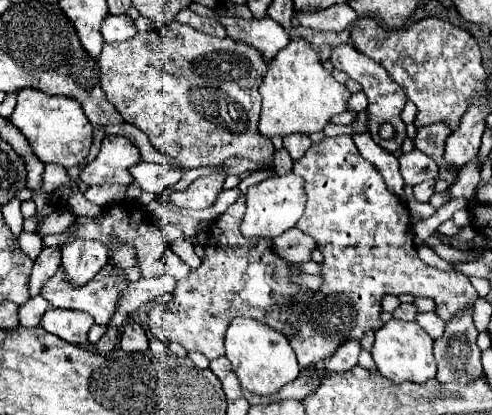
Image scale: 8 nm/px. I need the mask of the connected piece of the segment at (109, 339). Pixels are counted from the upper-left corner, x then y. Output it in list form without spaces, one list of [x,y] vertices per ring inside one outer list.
[[[108,326],[106,334],[98,340],[96,348],[98,348],[100,354],[108,354],[110,350],[116,348],[116,344],[118,344],[118,328],[116,326]]]

